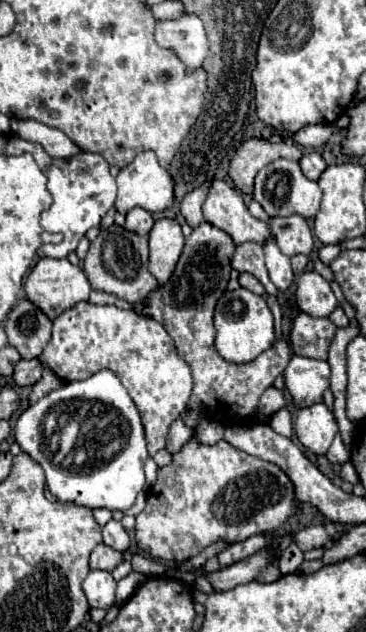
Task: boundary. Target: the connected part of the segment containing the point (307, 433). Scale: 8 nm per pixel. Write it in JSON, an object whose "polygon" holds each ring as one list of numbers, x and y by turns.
{"polygon":[[317,403,299,411,295,433,307,451,315,455,325,455,337,433,337,423,325,403]]}

